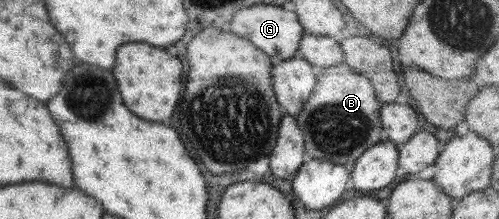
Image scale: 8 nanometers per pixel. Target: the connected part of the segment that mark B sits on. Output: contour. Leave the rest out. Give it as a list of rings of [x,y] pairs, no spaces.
[[[346,64],[318,73],[316,85],[310,92],[311,96],[296,116],[296,124],[304,134],[304,148],[308,156],[342,165],[350,172],[362,152],[383,140],[378,116],[380,102],[374,98],[371,83]]]

